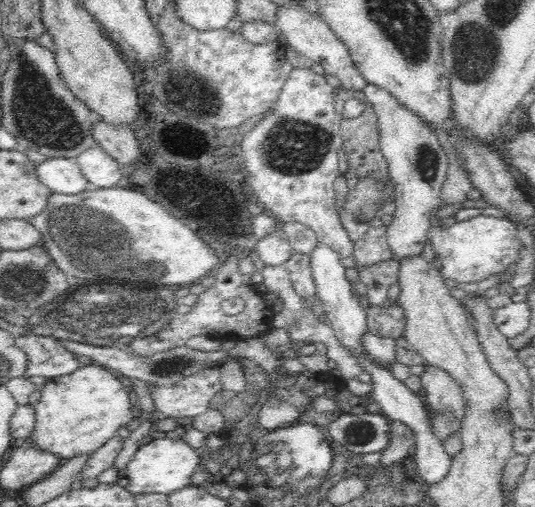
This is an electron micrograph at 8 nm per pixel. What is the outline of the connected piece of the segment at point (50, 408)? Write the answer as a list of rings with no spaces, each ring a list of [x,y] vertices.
[[[90,364],[84,368],[78,368],[72,374],[68,374],[67,376],[60,376],[58,378],[54,378],[52,381],[46,382],[43,386],[40,387],[41,389],[41,397],[40,400],[33,405],[35,408],[36,413],[36,424],[34,432],[30,438],[31,443],[38,446],[39,449],[46,450],[48,453],[52,453],[53,455],[58,455],[64,458],[64,461],[69,458],[77,457],[78,455],[89,455],[90,453],[96,452],[100,447],[103,447],[106,442],[110,441],[111,438],[116,435],[120,428],[127,428],[130,421],[134,418],[137,418],[140,415],[139,410],[134,410],[134,401],[135,397],[133,395],[132,390],[130,388],[126,388],[124,386],[124,380],[120,378],[116,378],[114,373],[108,372],[108,370],[104,370],[104,368],[100,368],[100,366],[94,366]]]

